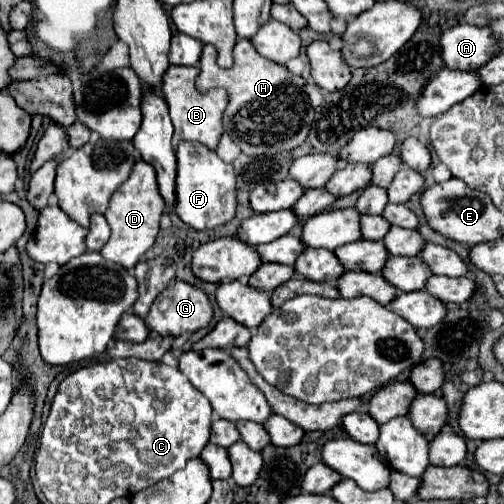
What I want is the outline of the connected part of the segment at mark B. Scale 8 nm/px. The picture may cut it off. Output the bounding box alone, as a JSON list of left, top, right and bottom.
[162,66,228,150]

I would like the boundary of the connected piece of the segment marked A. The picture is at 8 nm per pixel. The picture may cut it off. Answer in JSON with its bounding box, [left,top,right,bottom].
[440,24,496,72]

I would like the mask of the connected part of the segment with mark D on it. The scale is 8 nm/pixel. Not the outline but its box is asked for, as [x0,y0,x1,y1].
[100,160,164,268]

